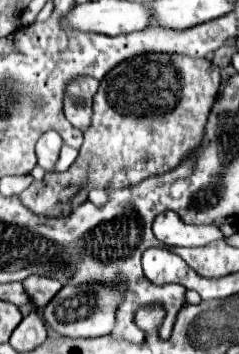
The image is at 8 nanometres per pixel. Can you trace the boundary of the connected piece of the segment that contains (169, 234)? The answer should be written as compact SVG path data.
M163 212L153 222L153 232L159 242L167 246L189 246L199 248L207 246L213 240L221 240L219 228L213 226L189 226L181 222L181 218L175 212Z

